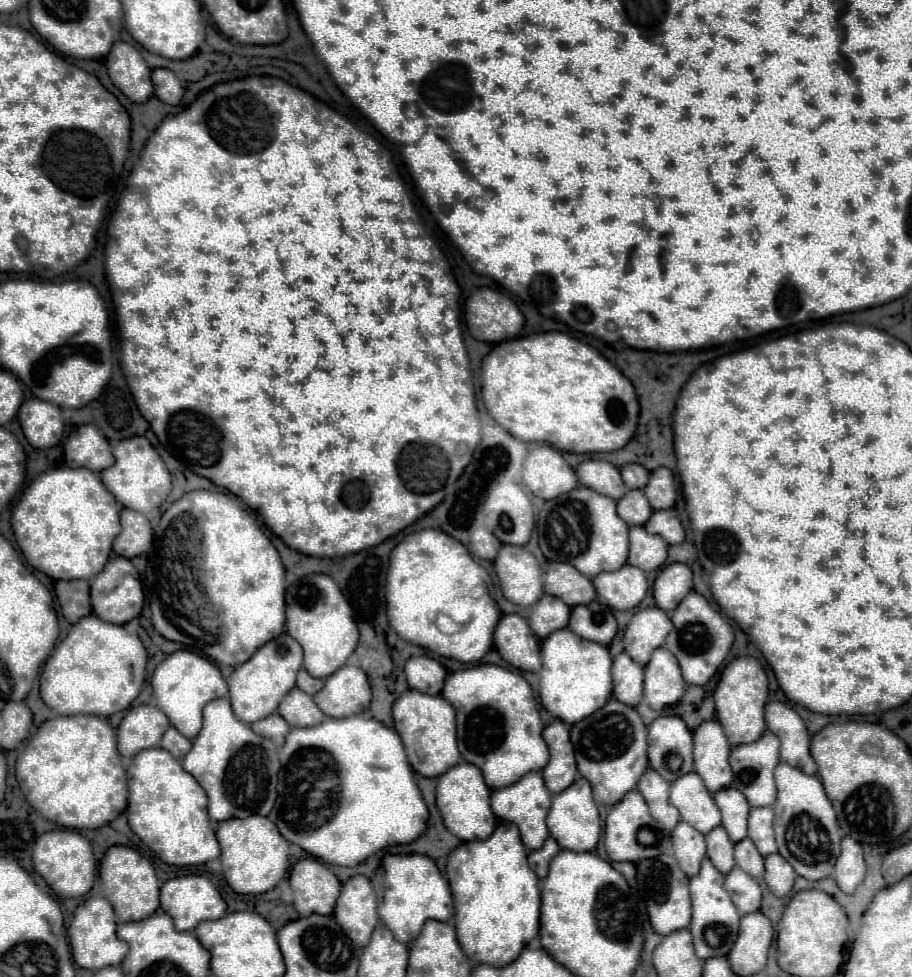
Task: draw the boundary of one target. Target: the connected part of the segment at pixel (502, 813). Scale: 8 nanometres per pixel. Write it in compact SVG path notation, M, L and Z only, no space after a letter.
M526 773L520 781L516 781L510 787L504 789L496 789L492 791L492 809L494 815L516 823L520 827L520 835L522 835L522 843L532 851L532 849L540 849L542 843L548 837L548 827L546 827L546 813L550 809L550 801L552 801L552 793L546 789L542 775L540 773Z

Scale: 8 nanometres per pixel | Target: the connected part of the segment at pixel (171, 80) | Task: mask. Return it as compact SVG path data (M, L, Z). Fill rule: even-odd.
M154 69L152 81L154 81L154 93L158 99L162 99L168 105L180 103L184 95L184 87L180 85L178 77L170 69Z

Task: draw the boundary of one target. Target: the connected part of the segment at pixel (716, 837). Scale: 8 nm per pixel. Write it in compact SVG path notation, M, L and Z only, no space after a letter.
M722 827L712 829L706 835L706 845L708 845L708 859L712 861L712 865L720 873L726 875L730 869L736 867L736 861L734 861L734 843L730 841L726 829L722 829Z

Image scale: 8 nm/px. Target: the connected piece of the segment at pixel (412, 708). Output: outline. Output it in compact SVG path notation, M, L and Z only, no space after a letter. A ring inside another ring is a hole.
M406 691L400 695L392 707L394 729L404 741L408 761L412 769L424 777L438 777L446 769L460 763L460 753L456 745L456 717L454 707L440 695L432 697L420 691Z

